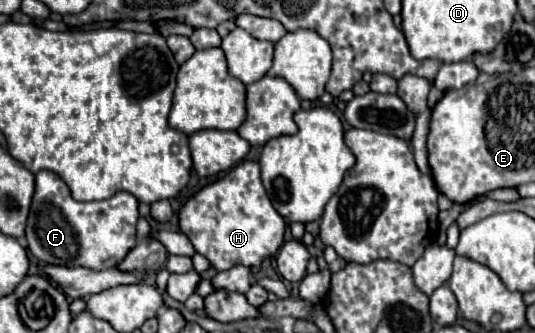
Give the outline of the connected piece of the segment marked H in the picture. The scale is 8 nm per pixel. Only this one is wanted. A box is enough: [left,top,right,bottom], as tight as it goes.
[179,160,285,272]

